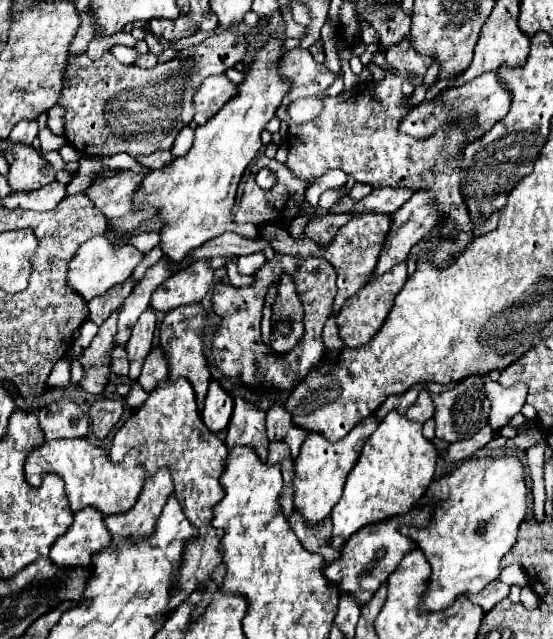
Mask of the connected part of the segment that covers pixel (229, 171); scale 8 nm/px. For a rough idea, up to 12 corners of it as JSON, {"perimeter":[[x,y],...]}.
{"perimeter":[[283,38],[195,128],[189,154],[149,172],[139,204],[161,212],[171,262],[223,232],[265,124],[291,90]]}

